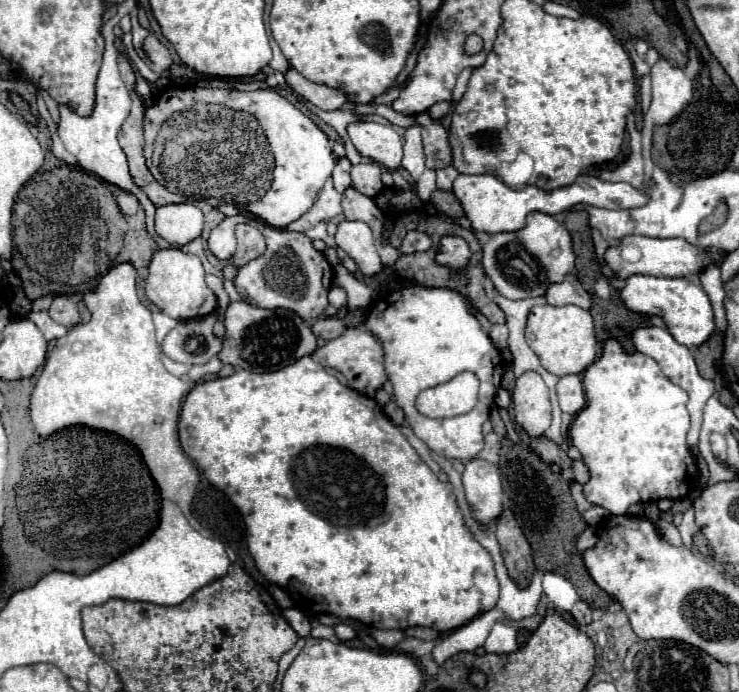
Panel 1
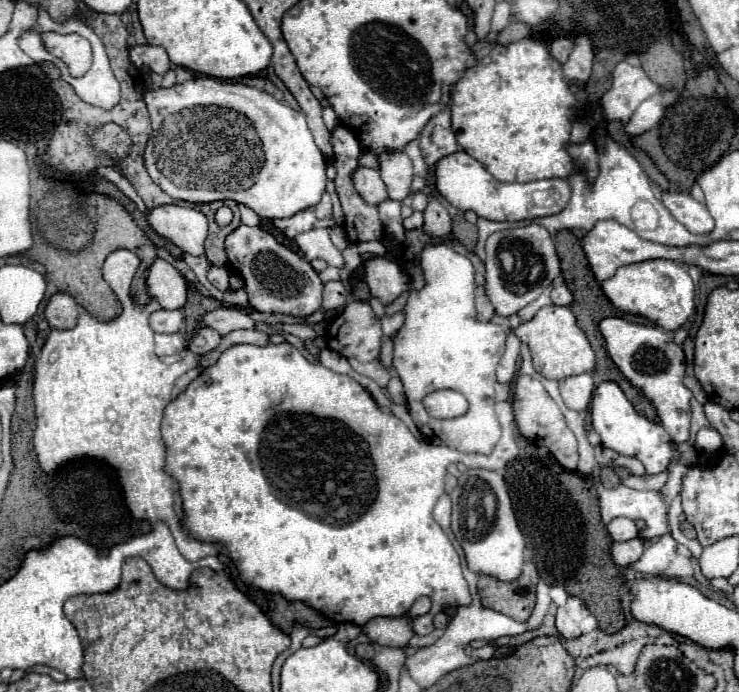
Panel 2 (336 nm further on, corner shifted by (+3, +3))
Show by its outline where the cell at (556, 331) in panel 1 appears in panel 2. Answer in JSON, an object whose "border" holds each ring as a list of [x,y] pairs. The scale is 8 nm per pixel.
{"border":[[[558,305],[542,307],[534,319],[530,319],[528,323],[522,323],[518,329],[514,329],[514,335],[520,341],[528,343],[532,361],[534,361],[534,369],[538,373],[542,373],[546,379],[558,381],[558,379],[566,379],[570,375],[588,373],[596,365],[594,349],[590,347],[584,331],[576,325],[576,317],[568,307],[558,307]]]}

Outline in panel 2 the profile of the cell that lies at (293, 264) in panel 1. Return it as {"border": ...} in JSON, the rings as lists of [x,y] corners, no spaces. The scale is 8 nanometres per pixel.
{"border":[[[240,225],[226,237],[224,249],[228,255],[228,264],[242,275],[248,301],[256,311],[308,317],[318,309],[322,309],[324,285],[320,281],[318,272],[312,269],[312,265],[304,257],[280,245],[262,227]]]}

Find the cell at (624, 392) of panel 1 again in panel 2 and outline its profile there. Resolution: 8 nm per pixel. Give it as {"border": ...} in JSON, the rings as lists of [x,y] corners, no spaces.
{"border":[[[602,381],[594,389],[592,403],[590,403],[590,425],[600,435],[602,447],[614,449],[620,455],[640,459],[646,467],[646,475],[662,473],[674,457],[674,443],[670,441],[668,433],[664,431],[664,425],[660,423],[660,419],[652,421],[652,419],[646,419],[644,415],[640,415],[634,409],[634,405],[626,399],[620,385],[614,381]]]}

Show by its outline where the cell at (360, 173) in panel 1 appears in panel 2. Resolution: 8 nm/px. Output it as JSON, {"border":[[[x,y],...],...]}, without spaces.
{"border":[[[358,167],[358,171],[354,171],[352,179],[354,179],[356,191],[362,195],[362,199],[366,203],[378,205],[384,199],[388,199],[386,185],[380,179],[380,173],[376,169],[372,169],[372,167]]]}

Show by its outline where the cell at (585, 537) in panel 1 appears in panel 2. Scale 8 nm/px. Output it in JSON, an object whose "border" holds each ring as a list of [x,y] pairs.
{"border":[[[630,539],[630,541],[624,541],[624,543],[612,541],[612,545],[610,545],[612,561],[614,561],[618,567],[628,567],[628,565],[632,565],[634,561],[640,559],[642,551],[644,551],[644,545],[640,543],[640,539]]]}

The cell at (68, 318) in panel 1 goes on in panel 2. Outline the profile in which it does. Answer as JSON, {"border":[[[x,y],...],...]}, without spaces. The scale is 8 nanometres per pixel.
{"border":[[[56,293],[46,305],[46,321],[52,329],[70,329],[78,323],[80,307],[68,293]]]}

